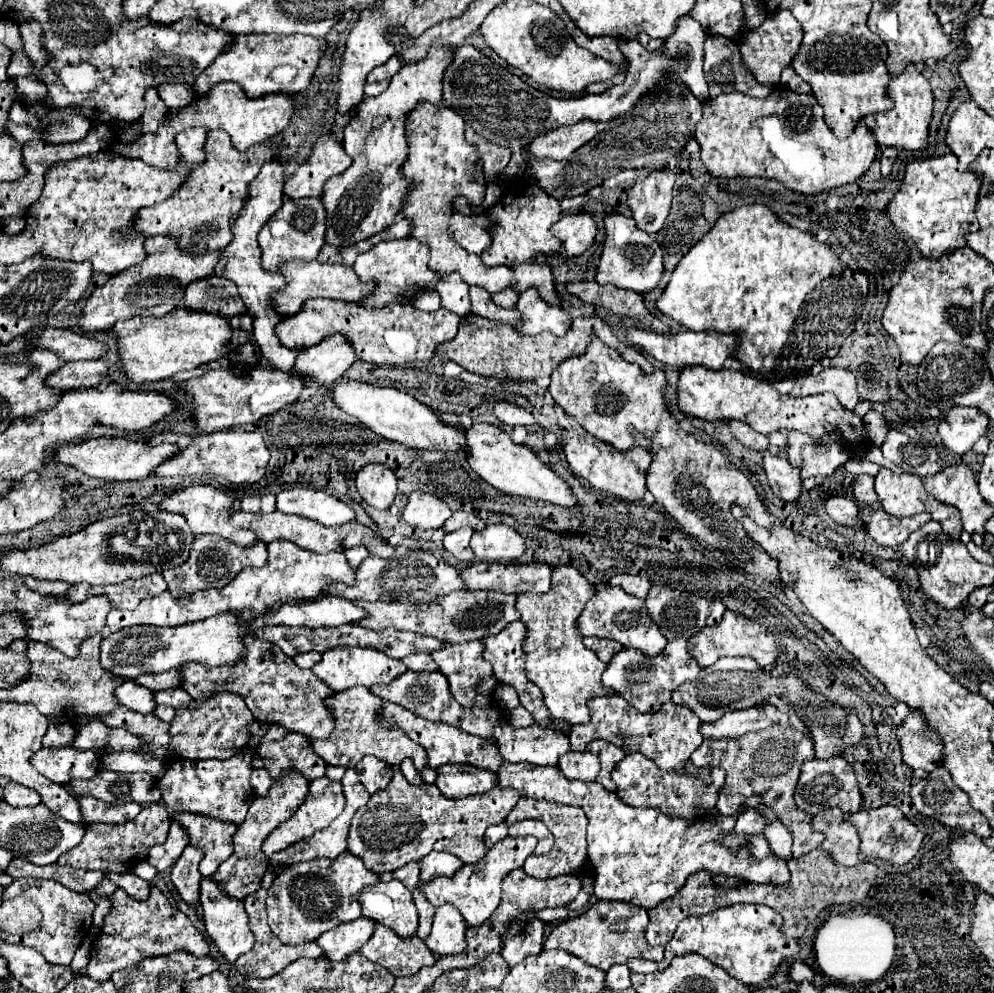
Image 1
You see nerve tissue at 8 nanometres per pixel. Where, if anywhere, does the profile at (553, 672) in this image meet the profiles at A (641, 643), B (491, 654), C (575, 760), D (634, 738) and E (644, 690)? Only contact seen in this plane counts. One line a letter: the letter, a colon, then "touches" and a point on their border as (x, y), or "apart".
A: touches (581, 613)
B: touches (527, 675)
C: apart
D: touches (590, 709)
E: touches (603, 683)

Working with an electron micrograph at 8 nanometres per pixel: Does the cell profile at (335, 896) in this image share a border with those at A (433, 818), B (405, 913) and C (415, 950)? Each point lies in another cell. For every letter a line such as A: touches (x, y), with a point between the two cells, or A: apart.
A: touches (364, 863)
B: touches (362, 889)
C: apart

